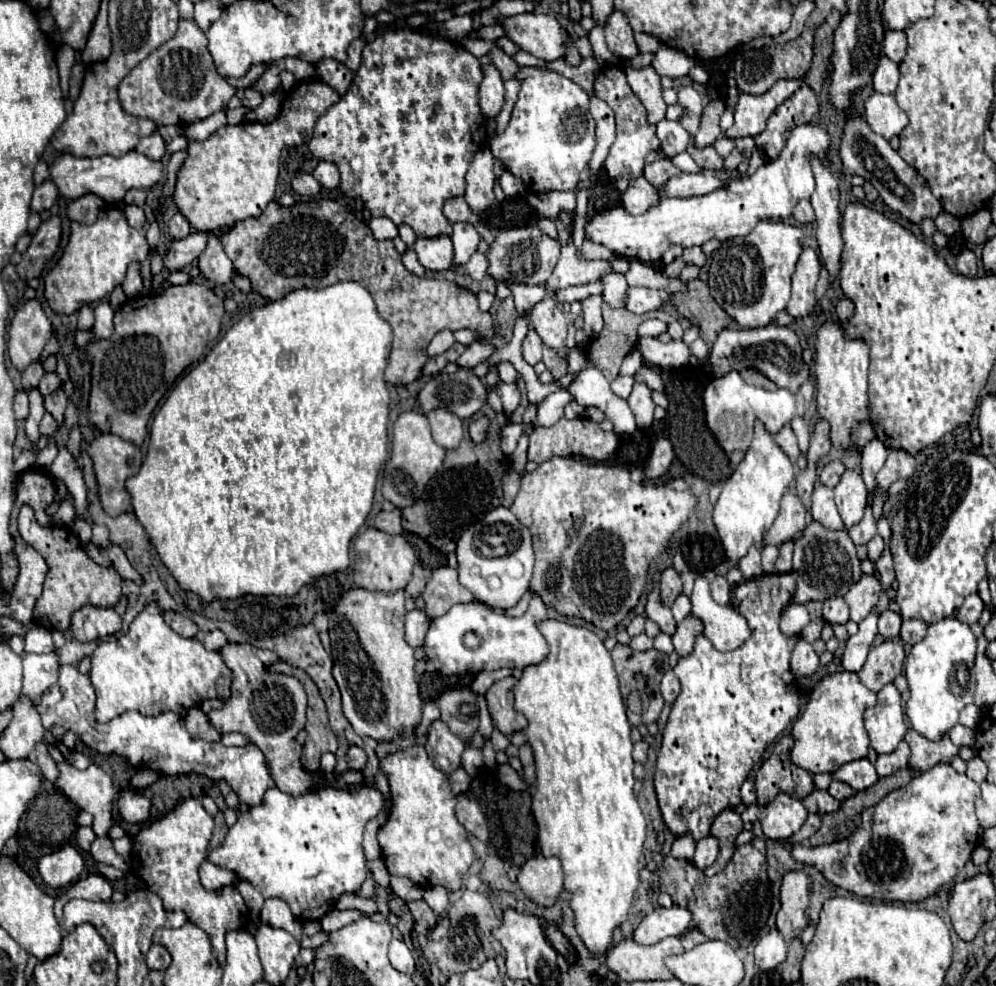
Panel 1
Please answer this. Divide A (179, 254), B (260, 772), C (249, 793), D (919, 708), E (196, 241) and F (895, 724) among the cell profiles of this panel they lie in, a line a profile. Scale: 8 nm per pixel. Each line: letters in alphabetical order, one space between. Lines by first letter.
A E
B C
D
F

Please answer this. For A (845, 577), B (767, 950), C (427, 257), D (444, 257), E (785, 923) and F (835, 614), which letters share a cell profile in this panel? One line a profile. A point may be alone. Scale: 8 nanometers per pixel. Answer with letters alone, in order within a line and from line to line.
A
B
C D
E
F

